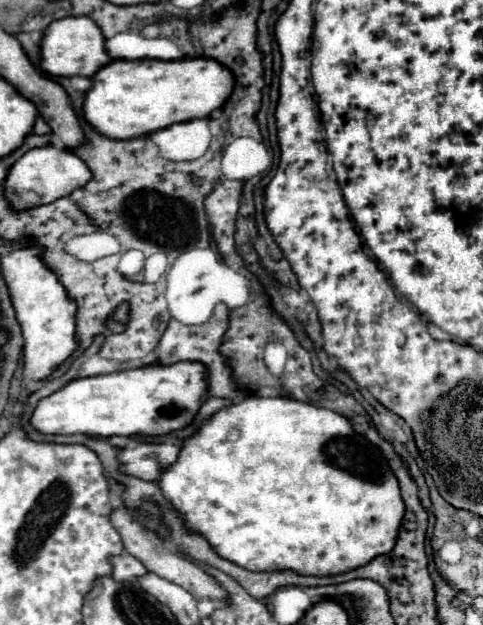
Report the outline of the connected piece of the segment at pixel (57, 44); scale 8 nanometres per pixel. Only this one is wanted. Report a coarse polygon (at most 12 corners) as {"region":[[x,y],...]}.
{"region":[[88,17],[50,23],[42,69],[92,77],[110,55]]}

